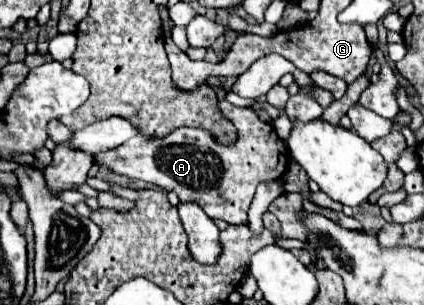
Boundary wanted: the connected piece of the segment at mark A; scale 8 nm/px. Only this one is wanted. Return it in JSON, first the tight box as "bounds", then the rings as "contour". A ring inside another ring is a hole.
{"bounds":[94,100,290,224],"contour":[[[220,100],[218,108],[238,130],[238,140],[232,146],[218,142],[208,130],[182,126],[166,138],[138,134],[122,146],[96,154],[94,158],[100,166],[104,164],[118,174],[150,182],[166,192],[176,192],[182,202],[196,202],[210,218],[220,218],[228,224],[246,224],[256,186],[262,180],[280,178],[288,168],[290,156],[284,142],[276,136],[274,126],[262,122],[252,110],[232,106],[226,100]]]}

